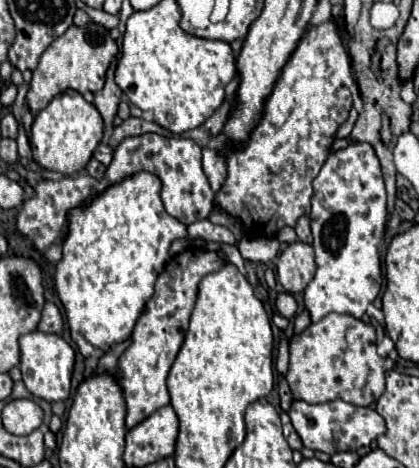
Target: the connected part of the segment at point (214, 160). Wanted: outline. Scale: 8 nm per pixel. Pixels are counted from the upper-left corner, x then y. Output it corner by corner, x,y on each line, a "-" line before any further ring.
203,149
203,171
211,183
211,189
217,191
221,181
225,181
225,157
219,155
215,149

